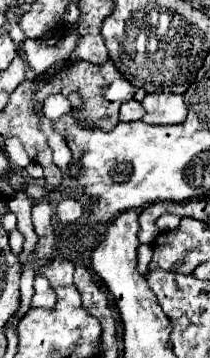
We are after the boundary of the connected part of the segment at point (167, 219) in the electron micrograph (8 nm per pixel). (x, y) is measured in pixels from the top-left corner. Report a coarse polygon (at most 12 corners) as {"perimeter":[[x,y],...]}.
{"perimeter":[[165,213],[157,219],[161,231],[171,231],[181,219]]}

